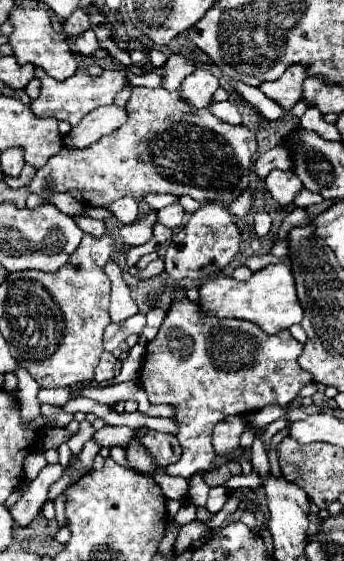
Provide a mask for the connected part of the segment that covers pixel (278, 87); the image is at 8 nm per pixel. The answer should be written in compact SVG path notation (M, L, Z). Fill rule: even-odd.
M294 64L278 80L266 82L264 84L264 92L274 102L278 102L282 108L292 108L302 98L302 84L304 84L306 76L308 76L306 66Z

